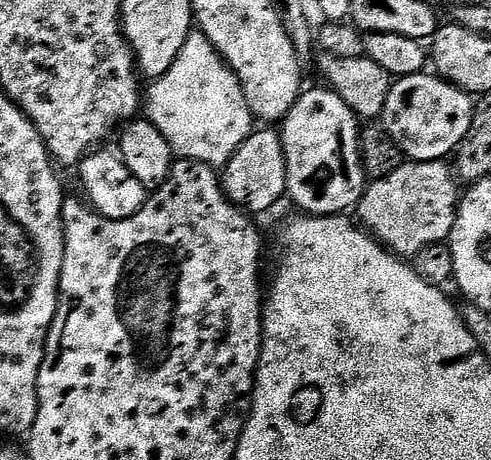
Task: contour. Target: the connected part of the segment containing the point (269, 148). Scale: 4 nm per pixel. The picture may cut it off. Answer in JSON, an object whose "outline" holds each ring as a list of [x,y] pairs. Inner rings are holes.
{"outline":[[[270,128],[253,131],[220,174],[224,194],[247,213],[268,211],[276,201],[287,193],[288,173],[285,170],[283,147],[277,131]],[[272,130],[272,131],[270,131]]]}

